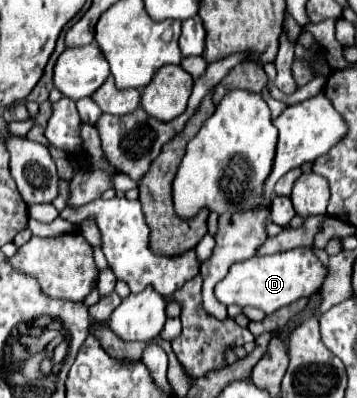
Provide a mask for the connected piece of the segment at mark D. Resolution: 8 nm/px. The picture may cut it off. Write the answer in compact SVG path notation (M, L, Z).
M310 247L290 249L286 253L276 253L268 257L254 257L234 263L228 275L216 285L216 297L224 305L258 307L264 313L274 313L276 309L298 301L300 297L312 297L326 281L328 269L318 261Z

